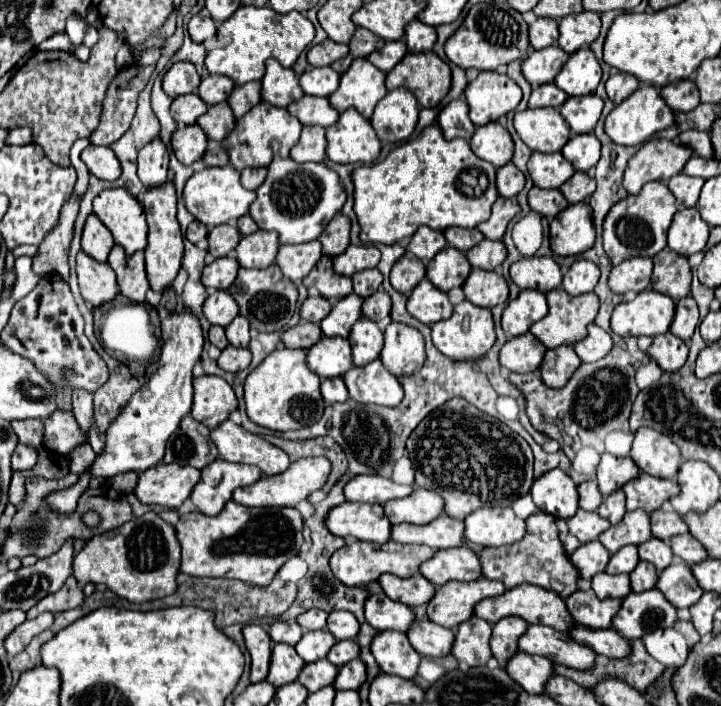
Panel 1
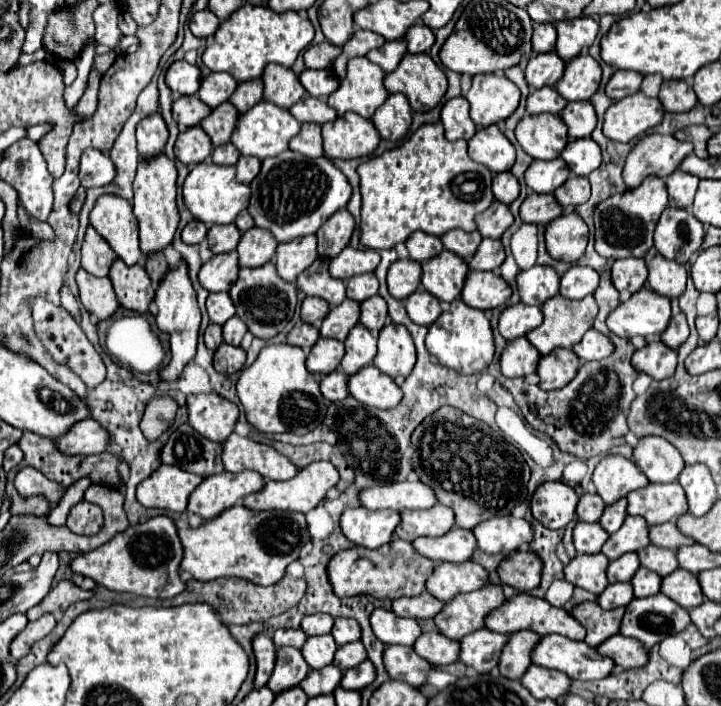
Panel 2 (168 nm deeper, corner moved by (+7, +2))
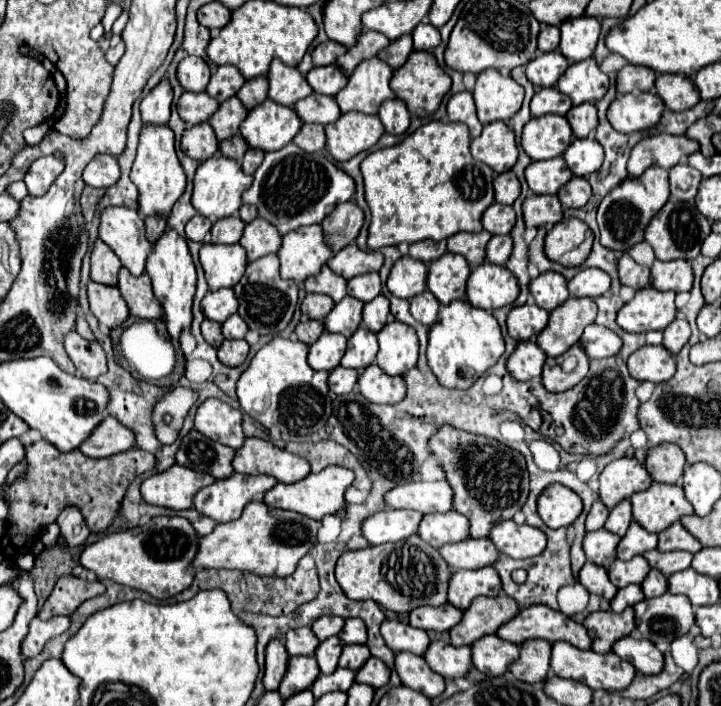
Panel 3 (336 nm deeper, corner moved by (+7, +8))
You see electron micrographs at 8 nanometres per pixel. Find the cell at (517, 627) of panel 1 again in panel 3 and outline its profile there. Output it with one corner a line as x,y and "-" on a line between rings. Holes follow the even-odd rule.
532,640
532,644
524,644
524,648
520,648
520,660
512,664
510,672
522,682
542,684
550,672
550,654
552,644
546,640

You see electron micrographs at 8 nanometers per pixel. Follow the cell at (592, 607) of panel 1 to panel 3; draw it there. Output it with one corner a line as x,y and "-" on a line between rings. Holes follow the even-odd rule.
626,608
622,614
594,612
584,622
590,638
594,640
592,650
598,654
612,654
616,640
630,636
636,630
634,608

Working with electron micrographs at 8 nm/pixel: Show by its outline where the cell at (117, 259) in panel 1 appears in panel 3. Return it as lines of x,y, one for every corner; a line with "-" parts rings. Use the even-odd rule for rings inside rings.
122,268
118,278
120,278
118,288
120,288
132,316
144,318
144,320
158,320
162,316
162,304
158,302
158,298
152,292
148,274
132,276
126,268

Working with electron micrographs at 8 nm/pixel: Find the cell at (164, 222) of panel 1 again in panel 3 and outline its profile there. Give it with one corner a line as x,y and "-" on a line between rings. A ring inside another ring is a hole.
144,124
140,130
138,154
130,172
132,182
138,186
140,192
140,214
150,216
168,216
174,202
182,196
186,186
186,174
178,162
176,148
174,148
174,132
168,124

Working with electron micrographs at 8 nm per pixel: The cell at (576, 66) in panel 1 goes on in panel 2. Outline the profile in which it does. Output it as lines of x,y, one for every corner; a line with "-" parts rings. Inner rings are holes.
578,54
572,62
566,62
562,78
556,82
556,90
568,100
590,100
602,78
600,64
590,54

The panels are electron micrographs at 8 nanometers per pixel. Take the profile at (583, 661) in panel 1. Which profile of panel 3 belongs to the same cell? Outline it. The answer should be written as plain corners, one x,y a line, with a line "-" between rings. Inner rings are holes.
564,642
552,644
552,672
560,678
582,682
592,690
624,690
628,688
628,684
632,684
636,676
636,668
616,654
600,656
592,650
580,652
578,648
572,648
572,644
564,644

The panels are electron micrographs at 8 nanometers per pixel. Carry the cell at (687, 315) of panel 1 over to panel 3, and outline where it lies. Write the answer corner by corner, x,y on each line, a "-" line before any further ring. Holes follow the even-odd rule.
676,318
664,330
664,342
662,342
662,346
676,356
682,350
682,346
688,342
688,338
690,338
690,326
688,326
688,322
684,318

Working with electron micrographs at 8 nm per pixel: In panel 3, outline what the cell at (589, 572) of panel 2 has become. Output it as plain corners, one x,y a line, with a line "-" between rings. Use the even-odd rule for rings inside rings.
586,562
584,568
580,570
580,576
578,576
578,582
592,594
598,594
606,600
612,600
618,592
618,588
610,582
608,574
606,574
606,568
602,566
596,566
592,562

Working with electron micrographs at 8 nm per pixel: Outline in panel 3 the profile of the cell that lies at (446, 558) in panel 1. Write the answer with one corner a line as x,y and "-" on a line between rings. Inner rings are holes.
482,568
476,572
454,572
452,588
448,588
448,602
458,610
470,608
476,596
498,596
502,588
500,576
494,568

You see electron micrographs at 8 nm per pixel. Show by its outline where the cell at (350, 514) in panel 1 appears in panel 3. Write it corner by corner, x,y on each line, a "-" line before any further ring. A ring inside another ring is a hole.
382,510
374,516
370,516
362,524
362,532
370,544
386,544
386,542
398,542
404,538
410,538
418,532
418,526
422,522
420,512
400,512
400,510

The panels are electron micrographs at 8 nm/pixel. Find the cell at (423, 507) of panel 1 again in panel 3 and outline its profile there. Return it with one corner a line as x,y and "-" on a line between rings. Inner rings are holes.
452,510
446,512
444,516
424,516
418,534
434,548
440,548
444,544
456,544
468,540
470,538
468,528
470,528
468,520
460,512

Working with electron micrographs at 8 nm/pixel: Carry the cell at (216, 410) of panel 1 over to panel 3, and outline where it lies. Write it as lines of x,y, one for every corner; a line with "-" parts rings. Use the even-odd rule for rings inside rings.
210,398
200,404
194,428
204,436
234,450
238,450
246,438
242,432
242,412
230,408
228,404
216,398

